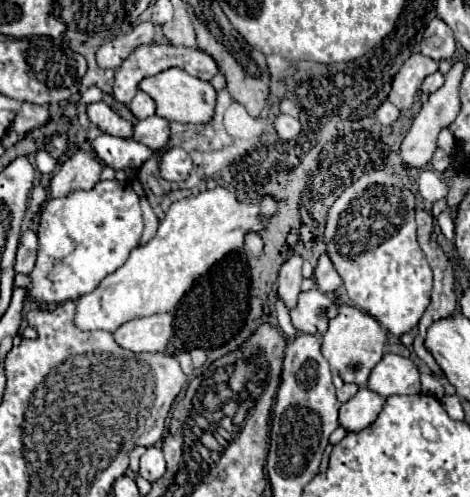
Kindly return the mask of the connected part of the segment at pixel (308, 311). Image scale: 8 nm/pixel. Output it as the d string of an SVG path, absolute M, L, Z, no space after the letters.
M310 289L308 293L300 293L296 309L290 311L292 325L300 333L308 335L324 335L328 329L328 321L338 315L336 299L320 293L318 289Z

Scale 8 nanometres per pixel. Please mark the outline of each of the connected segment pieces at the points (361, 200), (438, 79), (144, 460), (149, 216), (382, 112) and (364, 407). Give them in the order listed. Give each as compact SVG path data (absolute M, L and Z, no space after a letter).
M372 169L360 179L356 179L356 183L346 187L344 193L336 199L336 203L328 209L328 219L322 235L326 253L344 281L344 289L348 293L350 303L378 319L390 333L398 337L408 333L420 321L424 309L430 303L432 289L432 271L416 239L414 209L416 197L410 189L404 187L402 177L398 173Z
M432 73L432 75L428 75L426 79L424 79L424 83L422 83L422 87L420 87L420 91L422 93L426 93L426 95L430 95L430 93L434 93L436 89L440 89L444 85L444 75L442 73Z
M148 447L146 453L140 457L140 475L146 481L156 481L158 477L162 477L162 473L166 471L166 463L164 463L164 455L160 447Z
M146 197L140 199L140 207L142 207L142 217L144 217L144 233L142 233L142 245L146 241L150 241L154 235L156 235L156 229L158 229L158 219L150 207L150 203L146 201Z
M384 101L384 103L380 105L380 109L376 111L380 123L384 123L384 125L392 125L392 123L398 119L398 113L400 113L400 111L398 111L390 101Z
M360 387L358 393L340 407L340 425L346 431L360 431L368 427L380 415L384 403L386 403L384 395L368 387Z

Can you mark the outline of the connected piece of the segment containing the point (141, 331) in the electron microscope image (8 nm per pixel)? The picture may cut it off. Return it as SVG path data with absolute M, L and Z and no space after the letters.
M172 313L134 319L112 333L114 341L132 353L164 351L172 337Z

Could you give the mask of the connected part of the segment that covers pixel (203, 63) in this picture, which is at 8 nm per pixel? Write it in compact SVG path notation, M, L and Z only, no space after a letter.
M150 43L150 45L140 45L136 47L128 59L116 69L116 75L114 75L114 99L120 101L120 103L128 103L134 95L136 95L136 87L138 83L144 79L144 77L150 77L150 75L158 75L170 67L180 67L184 69L186 73L202 79L202 81L210 81L216 73L218 73L218 67L214 63L212 57L208 57L206 53L202 53L200 49L188 49L188 47L176 47L176 45L158 45L158 43Z

